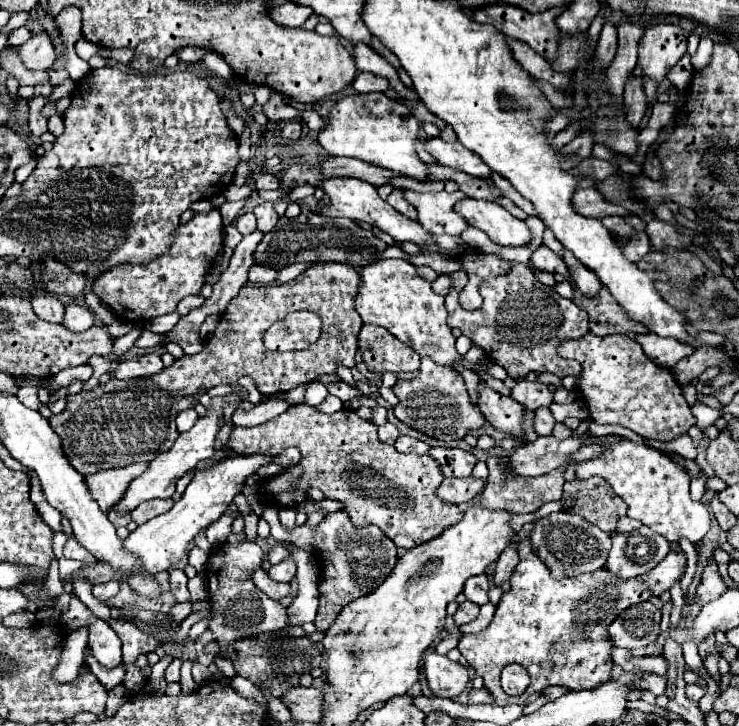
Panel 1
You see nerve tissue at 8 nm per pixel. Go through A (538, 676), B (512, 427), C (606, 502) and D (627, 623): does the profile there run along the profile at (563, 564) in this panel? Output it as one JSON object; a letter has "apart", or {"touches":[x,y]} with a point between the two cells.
{"A":{"touches":[549,569]},"B":"apart","C":{"touches":[588,520]},"D":"apart"}

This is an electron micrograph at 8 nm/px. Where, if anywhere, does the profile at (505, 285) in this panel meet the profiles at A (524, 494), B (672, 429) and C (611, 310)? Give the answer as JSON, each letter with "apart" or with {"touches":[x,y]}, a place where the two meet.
{"A":"apart","B":{"touches":[570,358]},"C":{"touches":[584,309]}}

